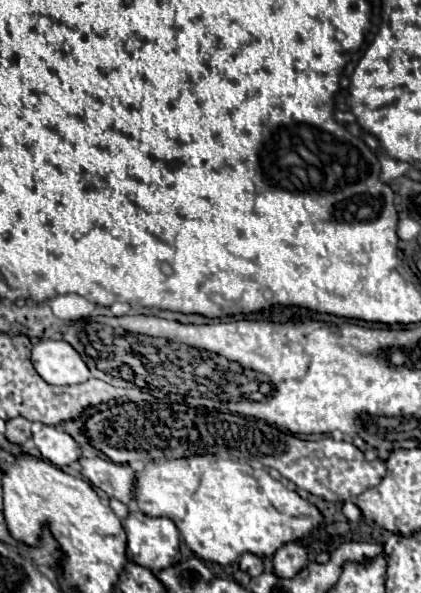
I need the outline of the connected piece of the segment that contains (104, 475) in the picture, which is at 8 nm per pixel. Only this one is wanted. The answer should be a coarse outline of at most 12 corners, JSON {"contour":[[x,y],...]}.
{"contour":[[83,456],[81,474],[109,498],[133,502],[133,468]]}

